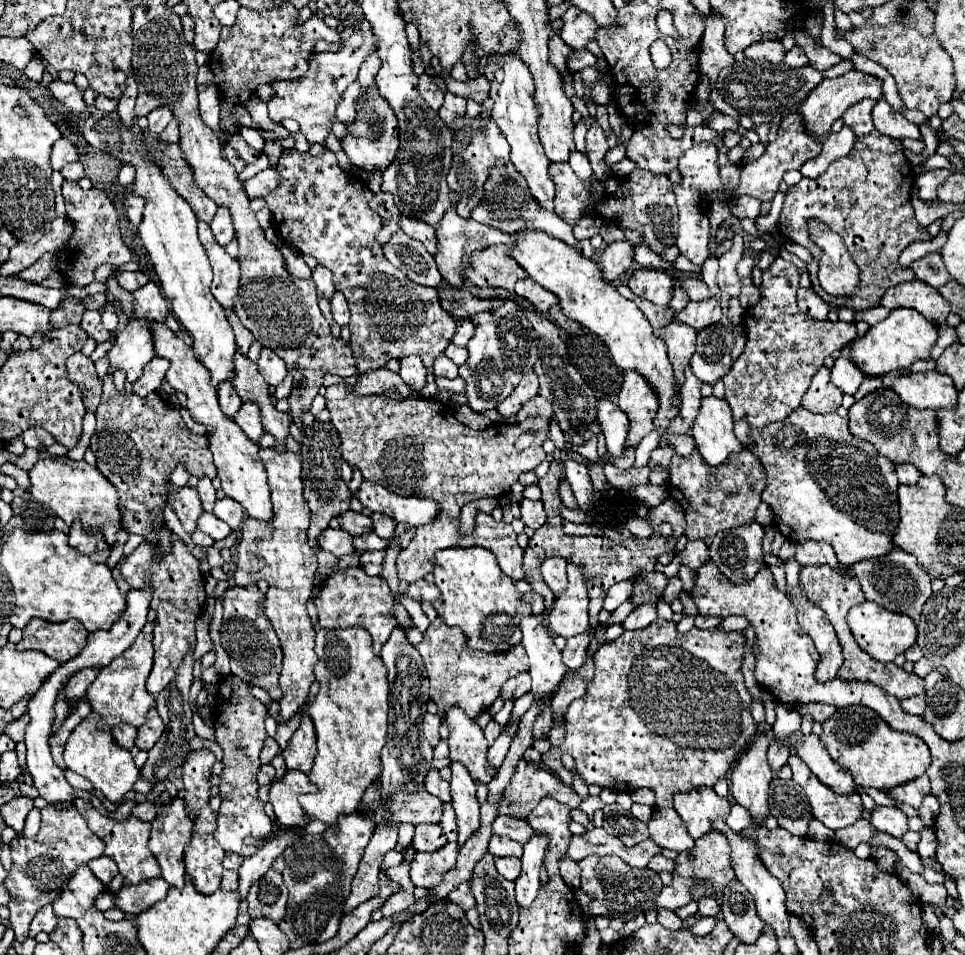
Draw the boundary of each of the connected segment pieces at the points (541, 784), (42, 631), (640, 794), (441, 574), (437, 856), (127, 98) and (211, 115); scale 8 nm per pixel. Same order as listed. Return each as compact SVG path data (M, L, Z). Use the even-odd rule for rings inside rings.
M525 760L517 764L515 774L503 796L505 798L499 806L499 814L509 814L515 818L527 818L527 814L537 806L539 798L543 796L553 796L569 808L577 808L583 800L573 790L573 786L559 782L553 772L537 764L527 764ZM509 802L515 802L515 808L509 808Z
M33 618L23 628L23 638L17 642L17 648L39 650L63 664L81 652L85 638L87 630L79 620L45 622L41 618Z
M641 788L641 790L633 790L631 792L633 796L633 802L639 802L639 804L649 804L649 806L655 806L655 792L649 790L649 788Z
M473 546L473 548L447 548L447 550L437 550L435 552L435 586L441 590L441 598L433 602L439 618L447 624L447 626L459 626L463 630L463 634L467 636L467 646L471 646L473 650L483 650L483 652L507 652L511 650L515 644L521 642L521 630L519 630L519 622L525 616L531 616L531 606L527 606L525 602L521 602L521 592L517 592L513 588L513 580L503 574L503 570L497 564L497 558L491 554L491 550L481 548L481 546Z
M447 842L447 846L435 852L417 852L411 864L411 882L415 886L433 888L443 880L443 874L455 868L455 860L459 854L457 842Z
M131 76L127 82L129 82L129 84L127 84L127 90L123 92L123 96L121 96L121 100L119 100L117 112L119 112L119 116L121 116L121 122L123 122L125 126L131 126L133 120L135 120L133 106L135 106L135 98L137 98L137 86L135 86L133 76Z
M215 84L211 86L197 86L197 92L199 92L199 114L201 114L201 120L215 132L215 136L219 140L223 140L225 136L221 134L221 128L219 128L219 90Z

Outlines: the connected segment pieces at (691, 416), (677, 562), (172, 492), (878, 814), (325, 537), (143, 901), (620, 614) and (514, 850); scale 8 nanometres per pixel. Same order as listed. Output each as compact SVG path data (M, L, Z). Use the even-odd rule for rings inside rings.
M691 368L685 370L685 382L681 386L681 402L679 402L679 416L687 422L693 424L697 412L701 406L701 382L695 378Z
M691 540L691 542L687 542L687 546L685 546L685 550L681 554L677 554L670 564L664 566L663 573L671 578L678 575L681 564L695 570L695 568L699 568L699 564L703 564L707 560L709 560L707 546L701 540Z
M167 482L167 504L177 514L183 528L191 534L195 530L195 522L199 514L203 514L197 490L189 484L183 488L175 488L173 482Z
M875 806L871 812L871 824L881 830L887 832L895 838L901 838L901 834L905 834L907 822L897 822L897 808L885 808L885 806Z
M327 528L323 530L323 534L319 536L319 546L323 546L323 550L329 550L335 556L345 556L345 554L353 554L355 546L353 546L353 536L347 534L343 528Z
M153 878L153 880L141 882L137 886L123 886L115 894L117 896L115 906L121 908L125 914L137 916L143 910L151 908L153 904L165 900L167 898L167 890L169 890L169 886L167 886L167 882L163 878Z
M625 602L623 606L619 606L613 614L611 614L611 618L609 618L609 622L605 624L605 626L609 626L609 624L615 624L615 622L623 622L629 614L631 614L631 610L633 610L635 606L633 606L633 602Z
M493 834L491 842L489 842L489 852L493 856L517 856L517 858L521 858L523 846L511 838L499 838Z

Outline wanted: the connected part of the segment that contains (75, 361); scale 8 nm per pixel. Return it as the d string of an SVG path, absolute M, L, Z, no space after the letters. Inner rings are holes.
M75 352L67 358L67 372L73 382L77 382L83 390L83 402L87 410L95 410L101 400L101 380L97 378L95 364L91 362L91 358L81 352Z

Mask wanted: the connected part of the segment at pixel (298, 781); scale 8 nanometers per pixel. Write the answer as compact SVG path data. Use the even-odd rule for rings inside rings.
M287 770L281 780L273 780L269 784L269 802L275 808L279 824L303 828L307 824L307 816L303 814L297 796L313 792L317 792L317 786L301 770Z

